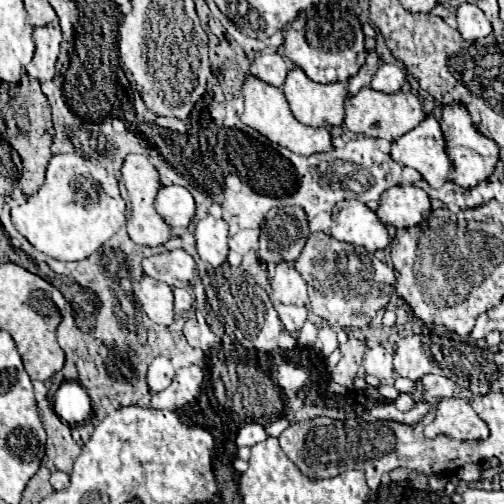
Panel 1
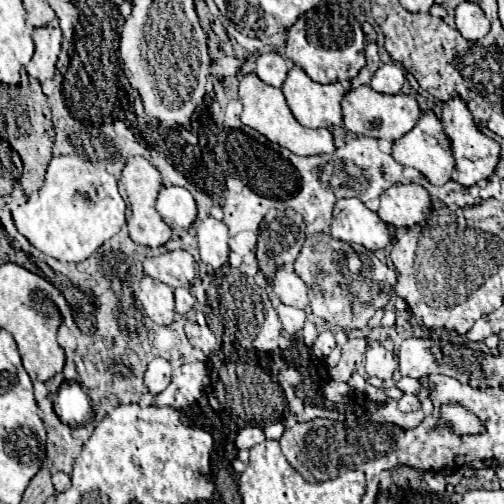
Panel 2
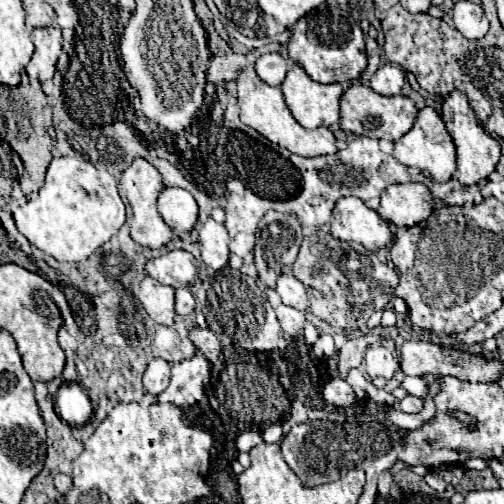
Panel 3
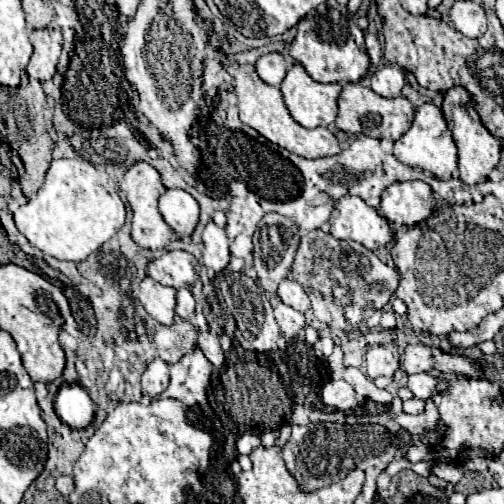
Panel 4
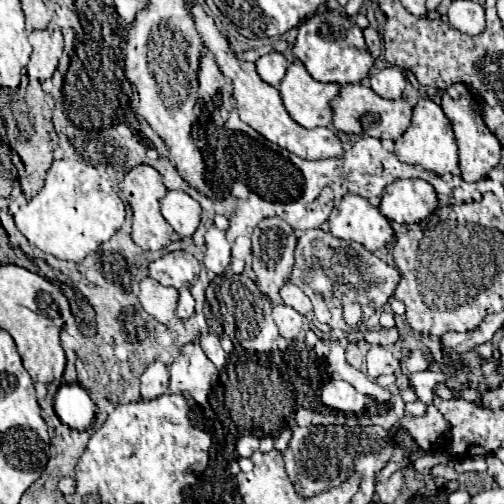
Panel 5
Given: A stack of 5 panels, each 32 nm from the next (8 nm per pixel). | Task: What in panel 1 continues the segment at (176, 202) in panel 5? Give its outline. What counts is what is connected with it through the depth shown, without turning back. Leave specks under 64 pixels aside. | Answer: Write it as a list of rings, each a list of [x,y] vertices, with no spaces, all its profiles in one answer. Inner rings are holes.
[[[164,186],[156,196],[156,210],[172,228],[186,228],[196,212],[192,194],[182,186]]]

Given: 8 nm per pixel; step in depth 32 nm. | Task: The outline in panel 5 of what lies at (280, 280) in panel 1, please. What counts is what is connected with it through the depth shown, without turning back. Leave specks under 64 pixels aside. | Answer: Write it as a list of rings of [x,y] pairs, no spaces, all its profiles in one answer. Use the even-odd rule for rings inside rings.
[[[286,282],[286,284],[284,284],[284,288],[280,290],[280,296],[282,296],[282,300],[284,300],[286,306],[294,308],[294,310],[300,312],[302,316],[312,310],[312,304],[310,304],[308,296],[306,296],[298,286],[294,286],[292,282]]]

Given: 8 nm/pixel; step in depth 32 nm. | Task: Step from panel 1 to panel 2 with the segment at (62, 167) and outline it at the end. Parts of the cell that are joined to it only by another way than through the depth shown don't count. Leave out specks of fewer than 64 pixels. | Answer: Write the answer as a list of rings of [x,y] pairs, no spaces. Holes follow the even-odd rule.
[[[56,156],[48,166],[44,186],[34,198],[28,198],[14,224],[46,256],[62,262],[82,262],[126,224],[124,208],[112,174],[80,156]]]

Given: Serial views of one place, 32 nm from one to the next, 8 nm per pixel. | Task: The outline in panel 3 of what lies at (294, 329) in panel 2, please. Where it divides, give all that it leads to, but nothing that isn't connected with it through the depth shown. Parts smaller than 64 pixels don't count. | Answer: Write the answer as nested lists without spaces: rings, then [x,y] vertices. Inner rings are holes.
[[[286,304],[276,306],[276,318],[282,326],[282,332],[288,334],[290,338],[294,338],[302,328],[304,328],[304,312],[290,308]]]

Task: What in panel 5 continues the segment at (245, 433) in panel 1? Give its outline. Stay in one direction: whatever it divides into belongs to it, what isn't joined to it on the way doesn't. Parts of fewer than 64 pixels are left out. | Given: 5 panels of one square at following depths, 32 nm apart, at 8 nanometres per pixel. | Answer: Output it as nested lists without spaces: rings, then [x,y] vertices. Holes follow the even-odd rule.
[[[244,436],[244,438],[240,438],[238,444],[236,444],[236,450],[238,450],[240,456],[250,458],[252,452],[258,450],[258,438],[256,436]]]

